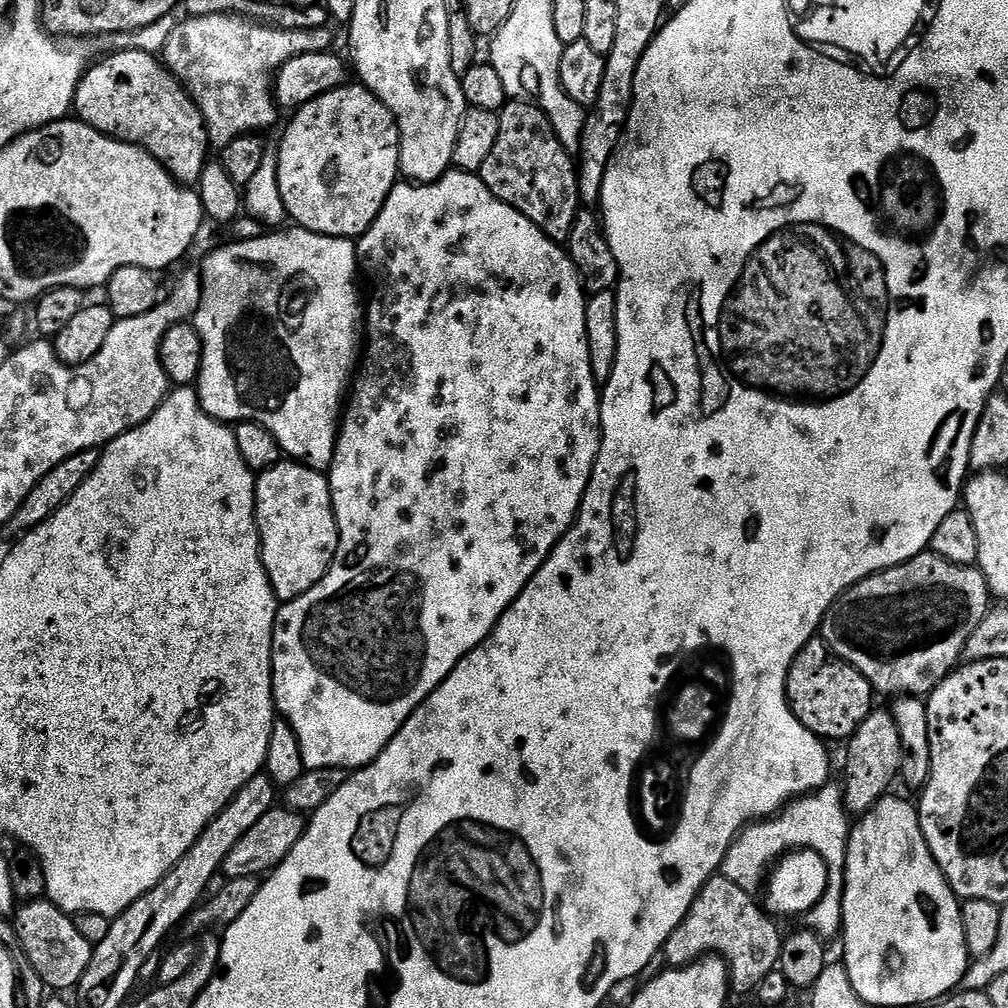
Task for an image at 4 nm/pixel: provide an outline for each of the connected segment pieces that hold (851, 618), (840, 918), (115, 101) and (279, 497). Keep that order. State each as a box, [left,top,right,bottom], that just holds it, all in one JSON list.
[[819,550,990,697],[722,782,850,941],[74,51,210,186],[256,462,340,602]]

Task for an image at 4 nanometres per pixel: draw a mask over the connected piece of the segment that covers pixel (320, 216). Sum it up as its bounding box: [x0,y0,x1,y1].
[278,82,400,236]

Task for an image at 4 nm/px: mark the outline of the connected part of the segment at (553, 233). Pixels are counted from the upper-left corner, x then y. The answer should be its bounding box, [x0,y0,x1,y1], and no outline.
[478,98,582,241]

